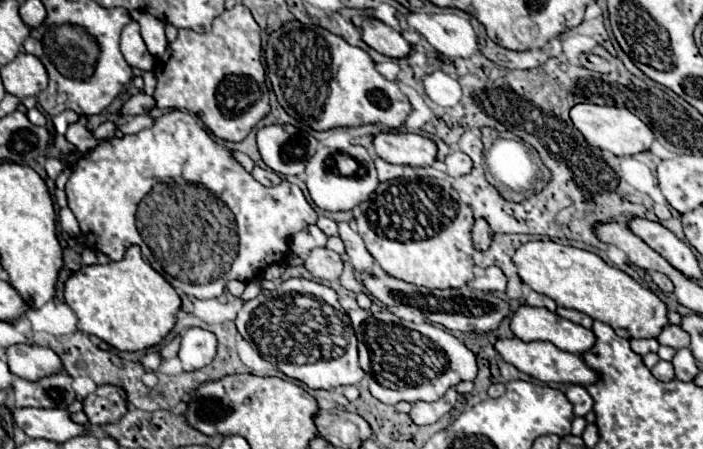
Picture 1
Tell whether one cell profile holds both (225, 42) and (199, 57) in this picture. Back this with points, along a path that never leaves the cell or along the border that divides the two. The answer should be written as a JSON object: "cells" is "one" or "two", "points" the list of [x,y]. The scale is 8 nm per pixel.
{"cells":"one","points":[[217,57]]}

